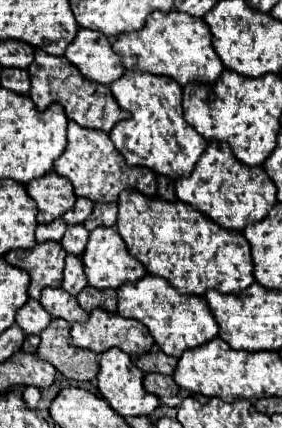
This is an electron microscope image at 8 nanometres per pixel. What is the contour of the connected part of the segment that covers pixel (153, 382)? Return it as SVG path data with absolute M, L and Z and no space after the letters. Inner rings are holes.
M147 374L143 378L143 386L147 392L159 396L165 406L179 406L183 396L187 394L183 388L175 384L171 376L163 376L163 374Z

